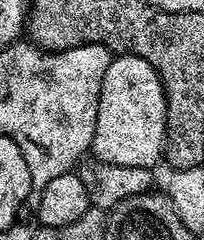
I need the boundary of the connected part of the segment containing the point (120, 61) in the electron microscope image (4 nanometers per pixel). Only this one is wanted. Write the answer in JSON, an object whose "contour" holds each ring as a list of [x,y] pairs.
{"contour":[[[122,53],[114,56],[113,62],[107,67],[107,75],[103,75],[103,87],[99,91],[99,115],[95,115],[95,135],[93,136],[92,156],[98,161],[106,161],[119,167],[143,167],[144,169],[153,169],[156,161],[162,160],[165,152],[165,132],[167,131],[167,99],[165,98],[165,88],[151,63],[147,59],[136,57],[130,53]]]}

